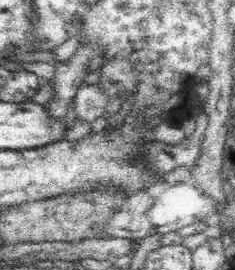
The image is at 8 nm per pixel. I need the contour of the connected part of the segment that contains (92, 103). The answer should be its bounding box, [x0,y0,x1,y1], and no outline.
[72,85,109,124]

